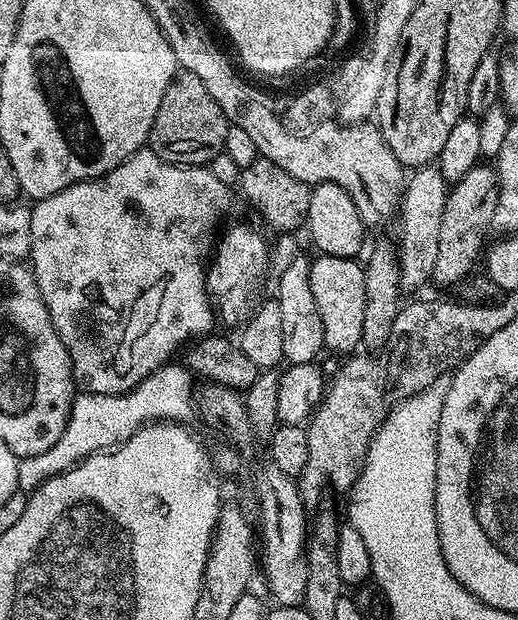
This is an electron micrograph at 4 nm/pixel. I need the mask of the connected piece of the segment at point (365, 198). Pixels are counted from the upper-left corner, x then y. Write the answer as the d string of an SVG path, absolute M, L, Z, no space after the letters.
M330 119L319 124L315 132L308 136L296 136L286 142L288 146L274 146L274 138L266 132L254 130L256 140L266 142L258 146L260 156L274 162L291 177L296 178L309 186L318 184L337 184L354 198L354 206L358 206L358 214L362 218L365 229L380 228L383 224L393 223L397 215L400 198L406 183L405 169L400 167L398 158L385 142L384 135L380 133L375 123L341 124Z

